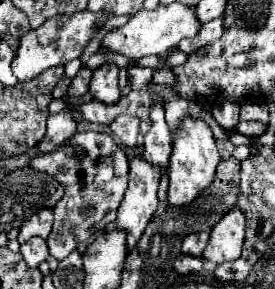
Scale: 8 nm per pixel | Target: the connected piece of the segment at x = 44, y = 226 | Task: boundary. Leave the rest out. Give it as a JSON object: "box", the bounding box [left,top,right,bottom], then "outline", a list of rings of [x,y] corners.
{"box":[18,208,52,244],"outline":[[[44,208],[42,212],[30,216],[22,226],[20,226],[20,234],[18,234],[18,242],[24,244],[28,238],[32,236],[40,236],[40,238],[48,238],[52,228],[52,210]]]}

